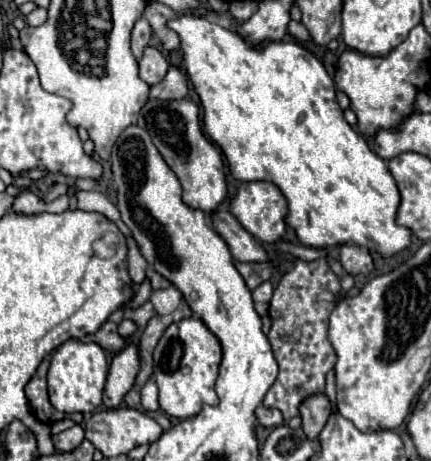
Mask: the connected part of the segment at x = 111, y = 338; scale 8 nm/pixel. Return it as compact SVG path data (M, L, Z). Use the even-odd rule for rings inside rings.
M105 322L97 332L93 334L87 334L85 338L81 338L85 342L95 342L99 344L103 350L109 350L109 352L119 352L123 346L125 346L125 340L117 334L117 324L115 322Z

